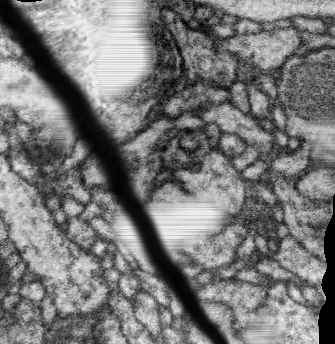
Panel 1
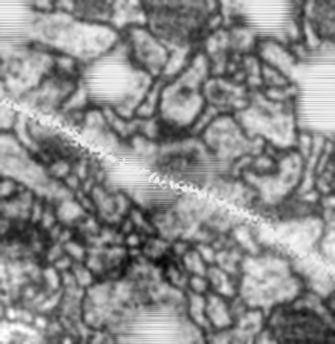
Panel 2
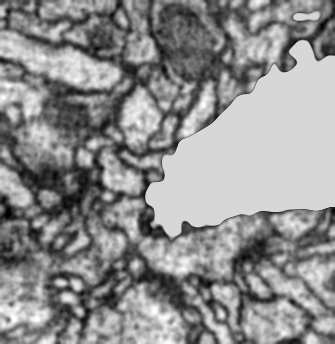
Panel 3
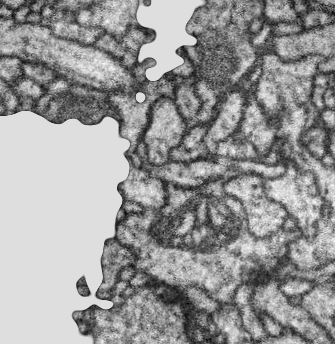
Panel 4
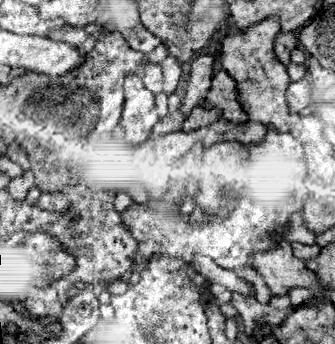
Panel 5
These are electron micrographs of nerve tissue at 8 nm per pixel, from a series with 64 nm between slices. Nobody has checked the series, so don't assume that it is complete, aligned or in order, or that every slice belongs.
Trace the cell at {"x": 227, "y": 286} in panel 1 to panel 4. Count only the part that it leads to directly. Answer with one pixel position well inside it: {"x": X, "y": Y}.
{"x": 325, "y": 302}

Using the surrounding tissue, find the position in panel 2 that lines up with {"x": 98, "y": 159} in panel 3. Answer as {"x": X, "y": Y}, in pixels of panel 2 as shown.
{"x": 85, "y": 129}

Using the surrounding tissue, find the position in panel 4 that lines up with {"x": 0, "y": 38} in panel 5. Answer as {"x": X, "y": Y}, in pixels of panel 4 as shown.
{"x": 39, "y": 41}

